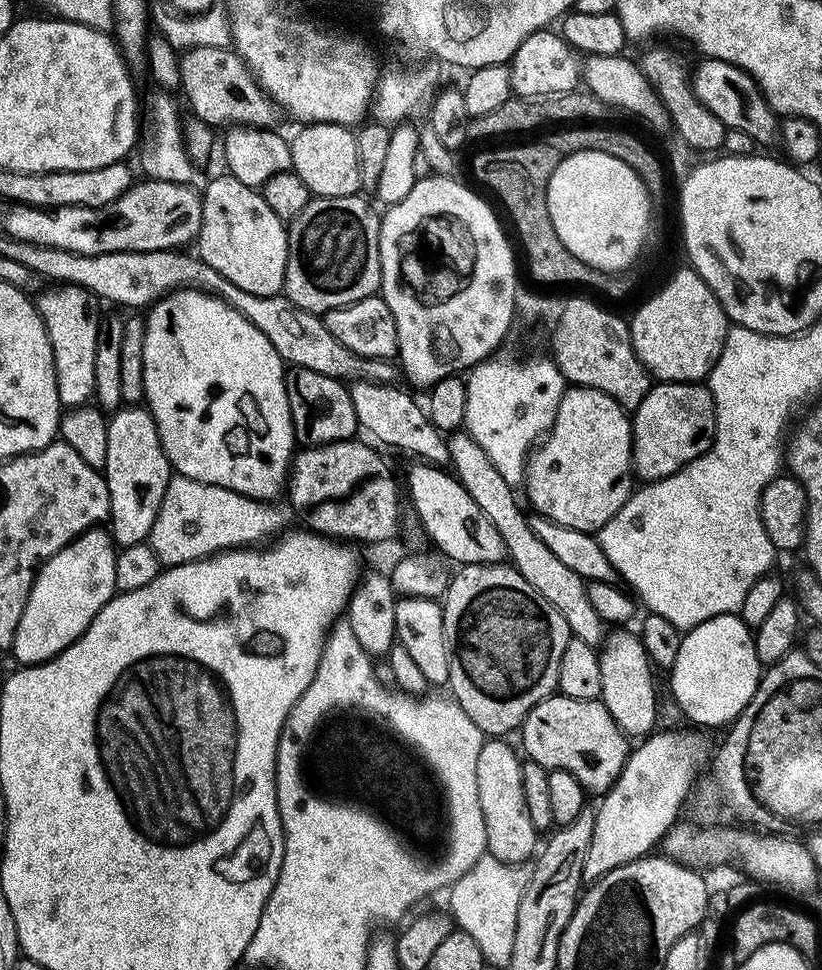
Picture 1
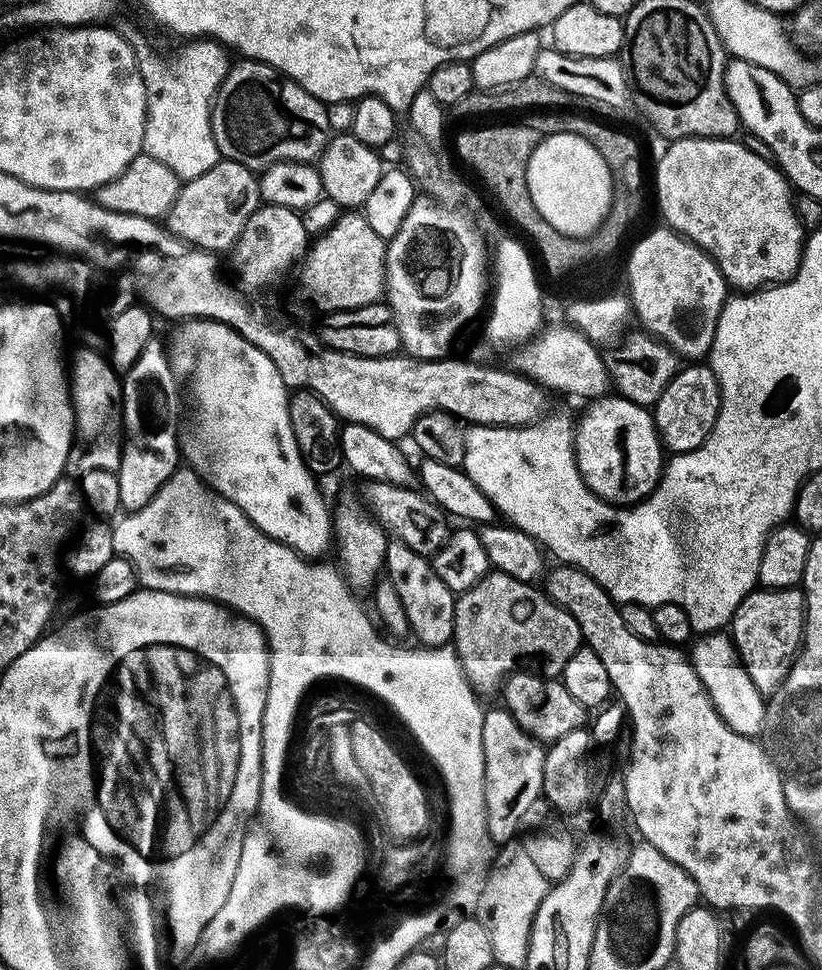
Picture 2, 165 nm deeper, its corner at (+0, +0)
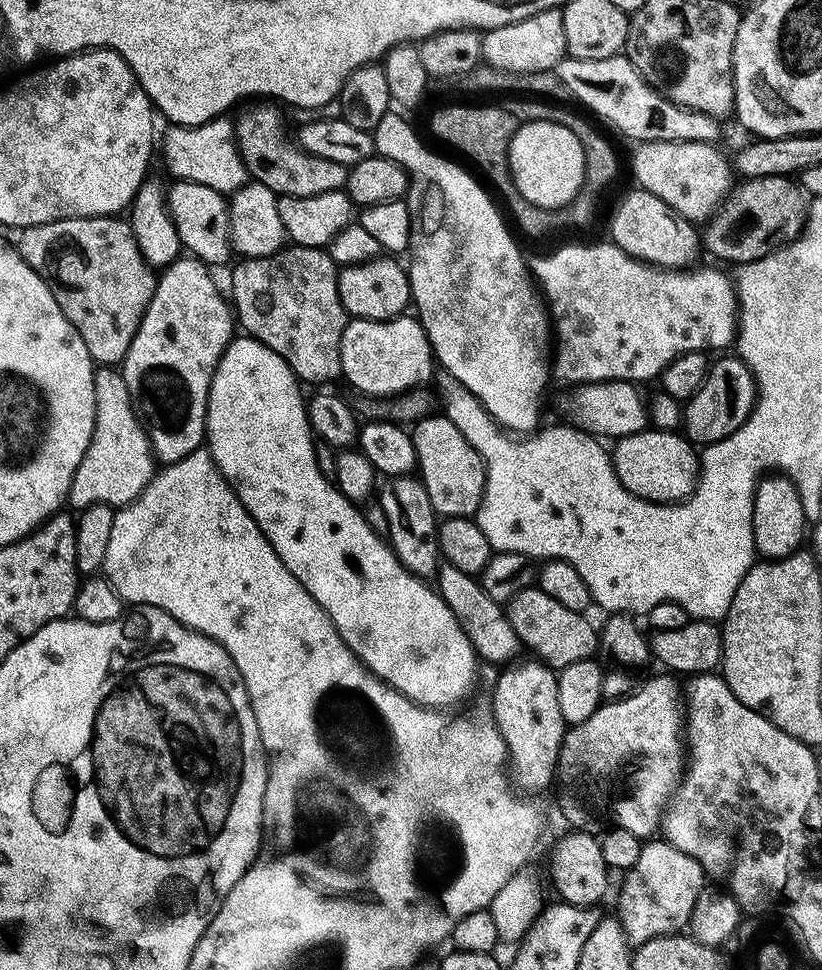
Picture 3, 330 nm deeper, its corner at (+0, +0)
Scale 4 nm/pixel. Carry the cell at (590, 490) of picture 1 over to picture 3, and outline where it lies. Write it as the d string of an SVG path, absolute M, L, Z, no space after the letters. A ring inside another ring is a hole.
M645 430L623 436L615 441L610 455L622 486L643 500L654 504L679 504L696 489L700 458L692 441L679 431Z

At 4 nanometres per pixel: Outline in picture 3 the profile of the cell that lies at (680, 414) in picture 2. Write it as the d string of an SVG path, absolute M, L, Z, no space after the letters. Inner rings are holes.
M735 354L713 359L708 365L708 373L693 396L682 408L682 432L693 445L713 444L738 430L756 405L756 380L752 371Z

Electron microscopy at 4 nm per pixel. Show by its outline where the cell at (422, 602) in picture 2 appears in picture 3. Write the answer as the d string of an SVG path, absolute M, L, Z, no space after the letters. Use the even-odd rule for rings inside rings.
M412 474L390 476L379 485L378 496L379 492L378 503L385 511L386 523L390 526L386 540L393 554L416 576L435 577L442 563L438 543L438 517L426 494L424 484Z

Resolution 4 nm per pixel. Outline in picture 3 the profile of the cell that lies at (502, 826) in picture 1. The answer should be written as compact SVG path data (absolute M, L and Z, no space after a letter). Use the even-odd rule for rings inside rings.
M535 658L527 659L513 662L501 671L504 673L492 688L490 716L504 739L506 756L510 761L510 776L515 787L525 788L520 789L525 793L536 794L532 792L542 791L551 780L553 783L557 775L566 725L562 710L558 707L557 673Z

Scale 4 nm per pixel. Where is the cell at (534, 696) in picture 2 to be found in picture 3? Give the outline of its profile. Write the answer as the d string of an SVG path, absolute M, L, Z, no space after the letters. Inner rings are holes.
M444 562L434 577L434 584L446 606L450 606L454 618L458 618L458 626L462 626L466 638L470 638L470 646L483 663L485 660L488 664L507 666L521 655L519 652L522 652L522 645L518 634L514 634L514 626L510 626L507 611L498 602L494 602L490 594L486 594L477 577Z

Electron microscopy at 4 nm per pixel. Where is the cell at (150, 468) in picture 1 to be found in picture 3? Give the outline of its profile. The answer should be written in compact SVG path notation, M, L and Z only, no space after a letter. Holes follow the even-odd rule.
M177 258L168 267L159 273L156 281L156 289L148 303L148 309L144 311L142 322L134 334L134 342L130 342L130 350L126 350L126 358L122 362L122 375L126 382L126 390L132 399L132 407L136 409L136 414L140 418L144 431L148 433L148 440L152 444L152 455L156 457L161 465L167 466L186 458L192 451L199 449L206 440L206 425L208 422L208 391L212 385L212 375L216 372L216 366L220 361L220 355L228 347L228 341L233 339L232 324L234 328L234 312L229 301L222 293L216 289L216 284L212 281L209 265L203 260L195 258Z

